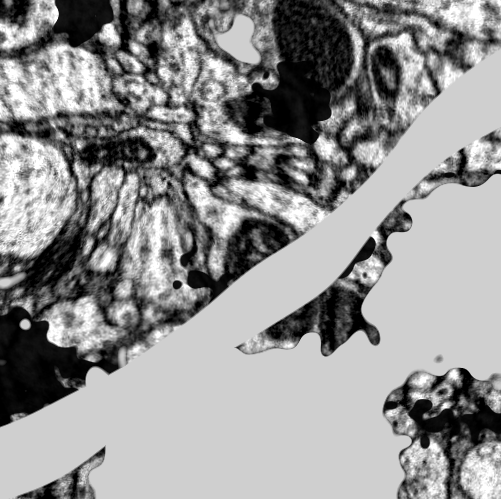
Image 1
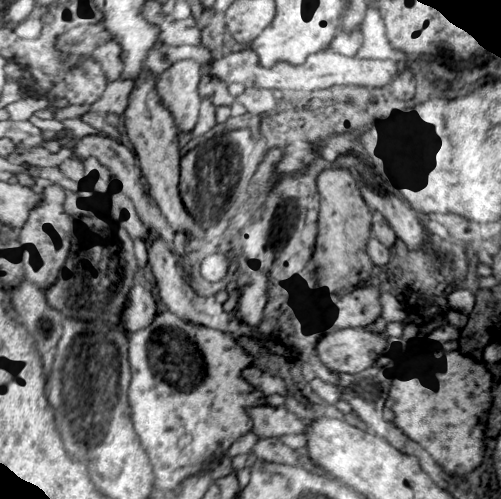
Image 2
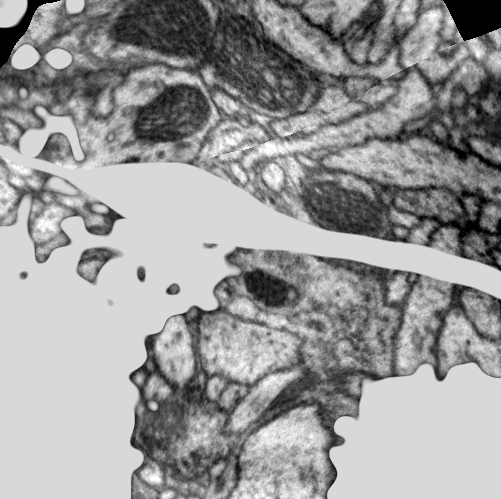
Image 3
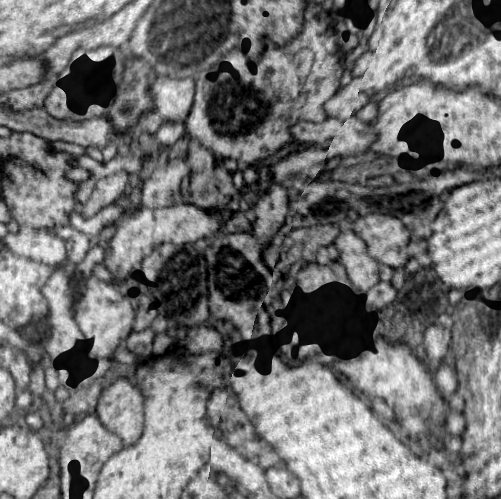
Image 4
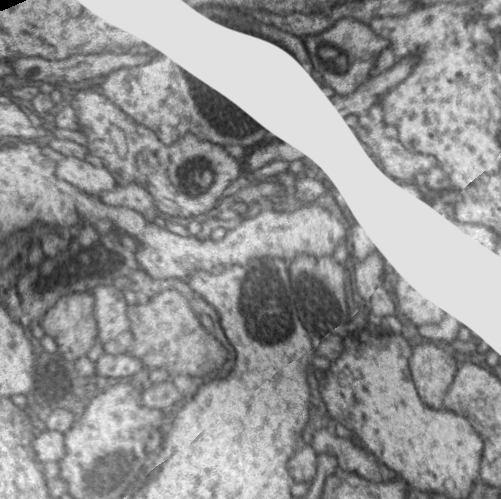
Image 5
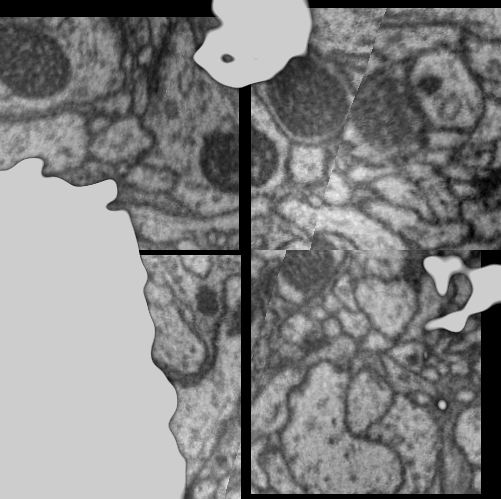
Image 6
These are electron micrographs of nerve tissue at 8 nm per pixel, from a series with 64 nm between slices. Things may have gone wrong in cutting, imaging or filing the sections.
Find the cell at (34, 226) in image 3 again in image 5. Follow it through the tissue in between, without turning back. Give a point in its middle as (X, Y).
(90, 179)

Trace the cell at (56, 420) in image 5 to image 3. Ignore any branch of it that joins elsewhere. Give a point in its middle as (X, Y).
(152, 473)

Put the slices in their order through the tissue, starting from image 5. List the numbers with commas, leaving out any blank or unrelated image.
5, 1, 4, 6, 2, 3

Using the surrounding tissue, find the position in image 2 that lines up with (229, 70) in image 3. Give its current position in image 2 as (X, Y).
(112, 305)

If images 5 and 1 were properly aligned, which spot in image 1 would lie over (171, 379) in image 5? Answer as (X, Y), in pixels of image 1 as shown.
(133, 299)

